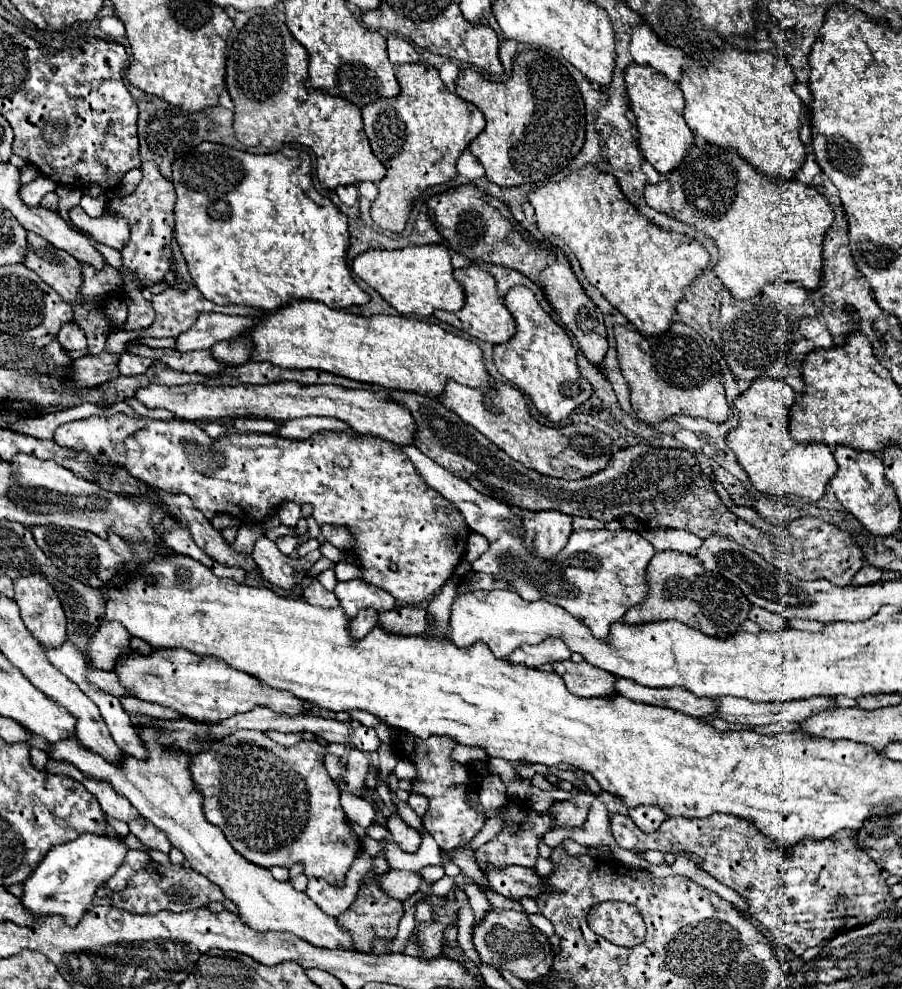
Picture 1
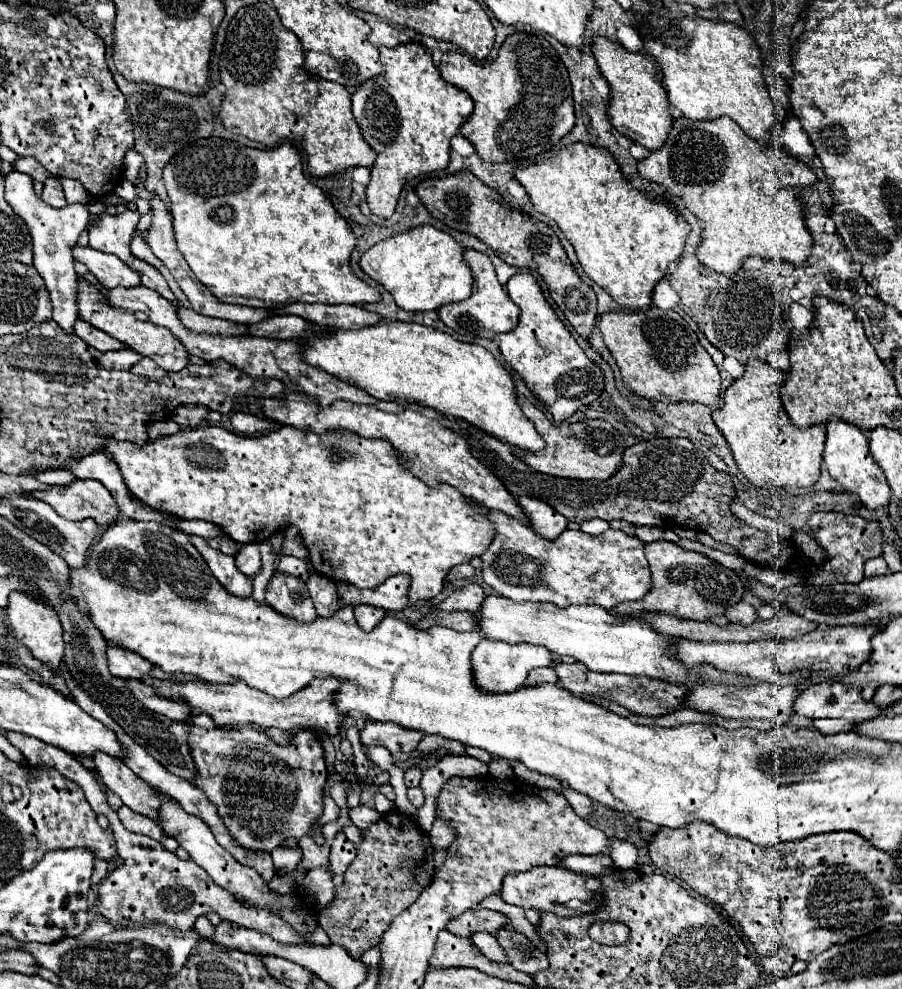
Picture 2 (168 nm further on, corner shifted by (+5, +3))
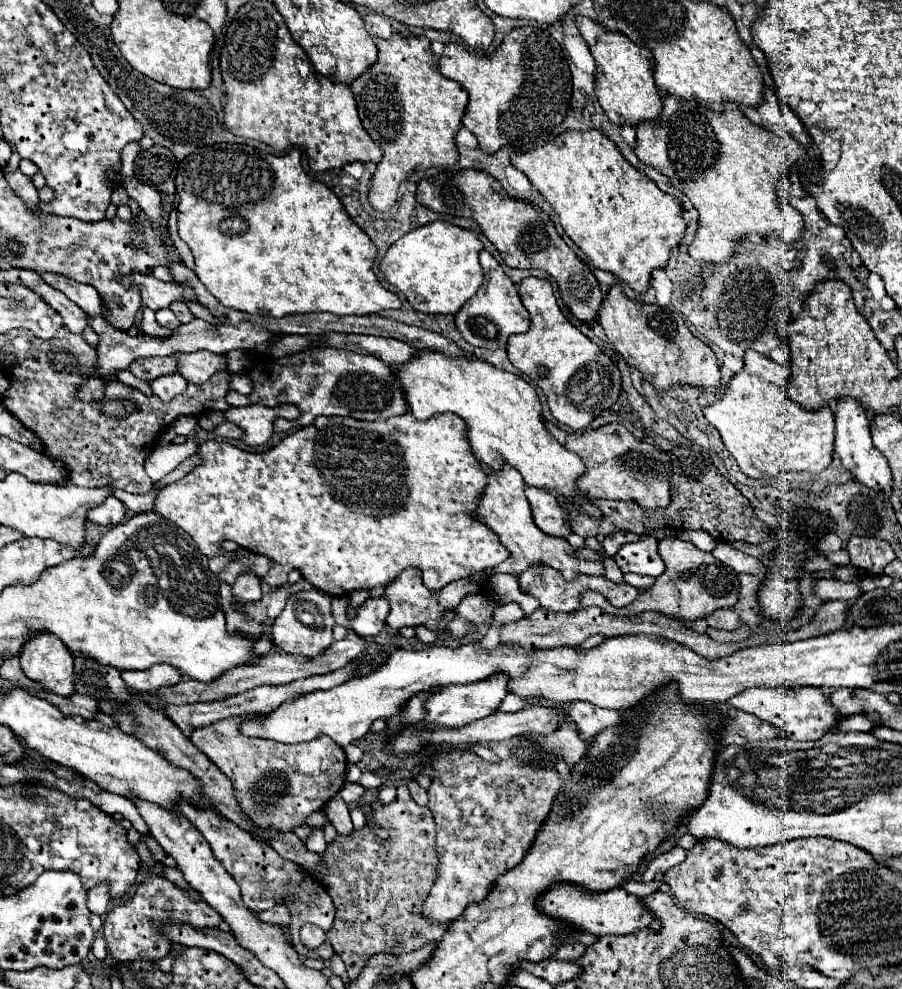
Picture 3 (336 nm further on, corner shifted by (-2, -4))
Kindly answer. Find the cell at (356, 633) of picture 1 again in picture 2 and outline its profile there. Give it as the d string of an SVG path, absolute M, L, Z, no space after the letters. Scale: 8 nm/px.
M356 605L356 607L354 607L354 615L356 615L356 623L358 623L360 629L372 631L374 625L378 625L386 613L384 613L380 607L372 607L372 605Z

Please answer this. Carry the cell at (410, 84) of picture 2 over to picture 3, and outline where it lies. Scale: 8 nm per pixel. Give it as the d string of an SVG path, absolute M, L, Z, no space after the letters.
M393 34L389 40L377 40L377 48L377 62L351 84L351 90L365 130L383 150L377 172L371 178L369 202L375 210L389 212L397 202L399 184L409 172L419 170L419 166L427 170L433 166L445 168L457 164L459 152L455 134L461 128L469 96L461 84L439 72L427 38L401 38L401 34Z

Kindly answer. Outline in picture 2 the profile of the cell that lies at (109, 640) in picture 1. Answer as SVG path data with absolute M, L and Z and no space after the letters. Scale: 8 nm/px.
M108 647L108 667L116 677L122 679L144 679L150 675L152 665L148 661L144 661L144 657L136 655L136 653L128 653L126 649L116 649L116 647Z

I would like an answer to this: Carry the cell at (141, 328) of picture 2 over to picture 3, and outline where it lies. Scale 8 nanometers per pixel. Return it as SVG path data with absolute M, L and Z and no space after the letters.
M207 350L175 354L175 358L177 358L177 372L187 376L187 382L193 384L203 384L215 372L225 370L225 358L219 354L211 354Z

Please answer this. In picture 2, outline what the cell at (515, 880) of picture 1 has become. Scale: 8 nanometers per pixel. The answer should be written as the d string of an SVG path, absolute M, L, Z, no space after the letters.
M534 867L524 873L510 873L504 879L500 897L522 909L536 909L540 913L554 913L560 917L578 917L594 913L602 905L600 879L592 875L580 875L564 867Z

